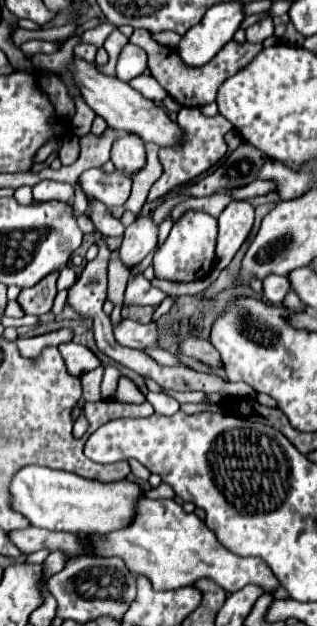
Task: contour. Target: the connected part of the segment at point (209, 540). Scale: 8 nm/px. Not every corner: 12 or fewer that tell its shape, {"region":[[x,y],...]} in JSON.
{"region":[[142,498],[128,528],[92,538],[154,590],[210,578],[280,588],[174,500]]}

